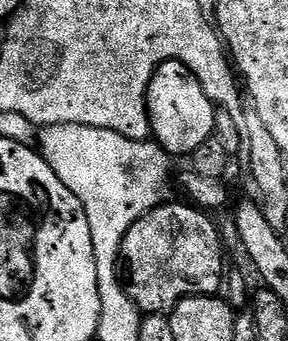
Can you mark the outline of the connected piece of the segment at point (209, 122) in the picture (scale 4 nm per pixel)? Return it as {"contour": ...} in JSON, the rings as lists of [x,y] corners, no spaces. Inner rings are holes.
{"contour":[[[166,60],[155,67],[147,87],[147,117],[152,137],[160,148],[172,157],[190,157],[201,142],[212,139],[215,130],[216,105],[201,90],[201,82],[179,60]]]}

